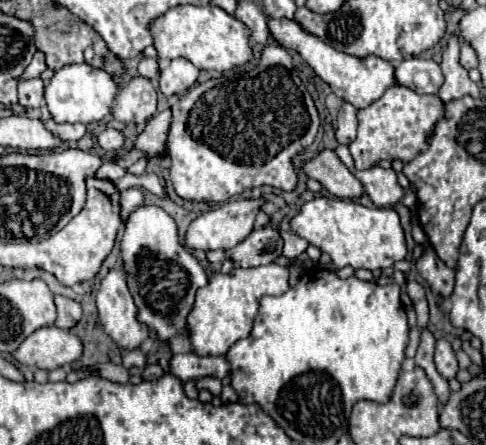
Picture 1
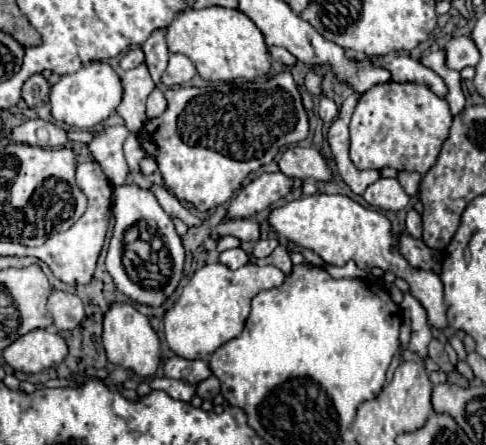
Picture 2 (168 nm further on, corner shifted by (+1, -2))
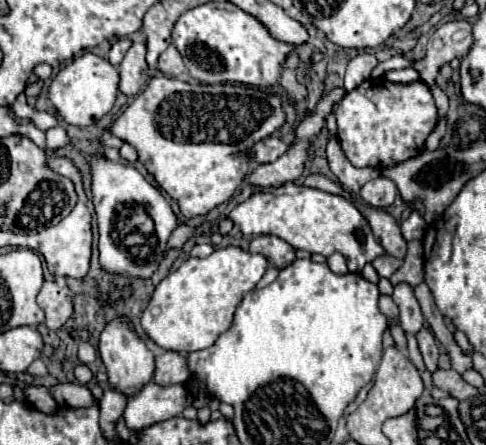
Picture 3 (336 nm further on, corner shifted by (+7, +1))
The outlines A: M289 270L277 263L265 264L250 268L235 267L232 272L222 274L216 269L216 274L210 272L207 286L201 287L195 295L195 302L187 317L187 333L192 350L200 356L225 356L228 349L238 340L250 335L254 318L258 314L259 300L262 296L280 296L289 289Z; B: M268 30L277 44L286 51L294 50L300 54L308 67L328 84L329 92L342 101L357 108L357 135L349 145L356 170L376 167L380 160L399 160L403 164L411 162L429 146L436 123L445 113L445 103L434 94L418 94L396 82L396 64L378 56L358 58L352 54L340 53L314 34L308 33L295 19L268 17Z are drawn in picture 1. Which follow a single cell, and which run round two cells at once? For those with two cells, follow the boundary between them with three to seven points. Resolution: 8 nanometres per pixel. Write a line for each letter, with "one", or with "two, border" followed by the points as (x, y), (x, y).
A: one
B: two, border (396, 83), (391, 85), (374, 101), (357, 109)

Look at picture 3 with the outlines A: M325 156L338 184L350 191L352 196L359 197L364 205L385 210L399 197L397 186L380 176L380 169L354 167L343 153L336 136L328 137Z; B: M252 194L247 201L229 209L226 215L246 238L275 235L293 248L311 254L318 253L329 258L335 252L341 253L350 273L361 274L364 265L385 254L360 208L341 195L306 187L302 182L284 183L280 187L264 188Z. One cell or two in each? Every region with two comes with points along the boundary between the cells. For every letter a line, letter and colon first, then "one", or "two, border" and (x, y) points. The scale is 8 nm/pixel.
A: two, border (380, 176), (369, 180), (358, 191), (358, 196)
B: one

